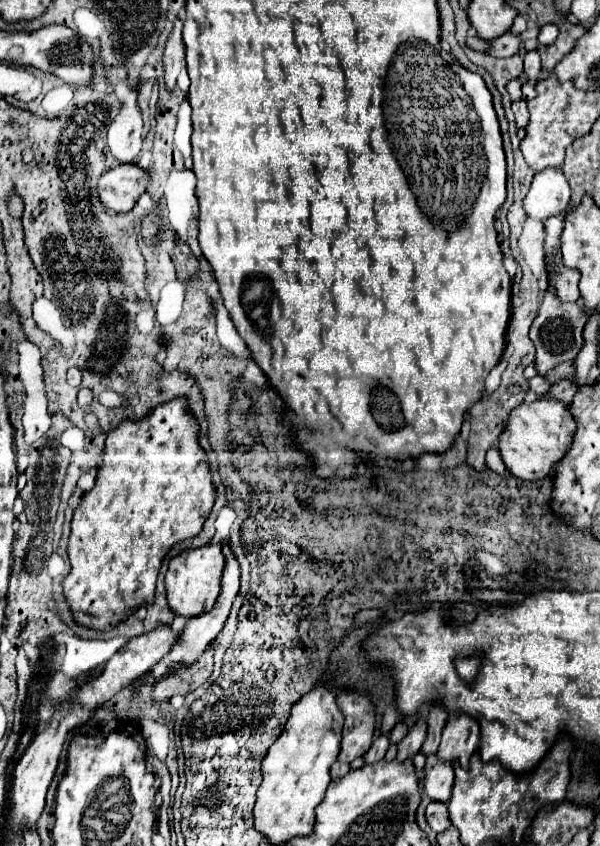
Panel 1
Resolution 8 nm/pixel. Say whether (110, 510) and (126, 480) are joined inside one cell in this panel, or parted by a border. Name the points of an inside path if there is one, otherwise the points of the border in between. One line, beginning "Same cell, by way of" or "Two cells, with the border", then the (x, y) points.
Same cell, by way of (123, 495)

